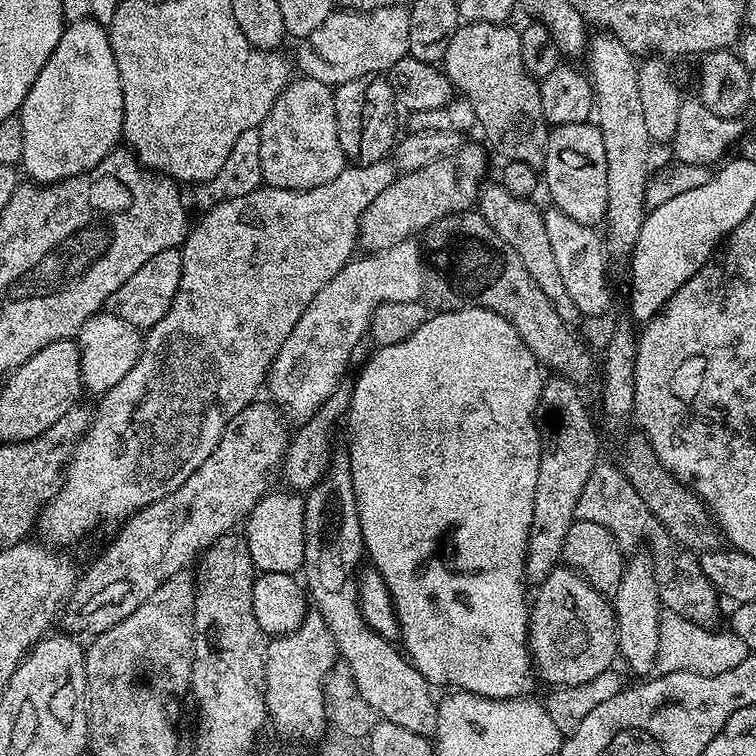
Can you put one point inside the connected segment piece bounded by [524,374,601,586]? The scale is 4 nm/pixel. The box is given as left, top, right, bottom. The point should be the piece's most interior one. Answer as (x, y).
(569, 450)

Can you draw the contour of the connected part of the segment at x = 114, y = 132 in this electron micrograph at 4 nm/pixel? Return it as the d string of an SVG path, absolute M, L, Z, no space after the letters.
M73 20L65 27L62 38L58 38L58 46L54 46L54 54L50 54L48 64L42 66L38 78L34 78L34 86L26 94L19 110L19 118L22 122L22 172L33 184L56 184L59 180L65 180L71 176L80 176L89 172L102 158L106 158L121 143L124 134L124 103L122 102L122 82L118 78L118 62L114 62L114 50L108 41L108 29L96 20Z

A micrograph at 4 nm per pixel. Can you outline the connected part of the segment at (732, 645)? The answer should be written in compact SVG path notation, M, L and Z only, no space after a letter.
M661 615L656 672L693 672L703 676L717 676L722 670L734 670L738 662L750 655L748 648L732 631L716 632L687 620L685 616Z

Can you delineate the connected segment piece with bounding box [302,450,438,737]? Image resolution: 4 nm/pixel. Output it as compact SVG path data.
M347 451L331 453L324 479L309 488L304 496L304 533L303 583L315 611L326 618L330 634L334 634L339 659L354 670L354 682L358 682L362 698L374 706L380 720L389 720L398 726L406 726L406 730L414 730L414 734L431 737L436 731L438 707L437 697L432 697L433 685L418 674L412 661L395 643L370 630L360 613L356 577L361 567L360 559L363 561L366 553Z

